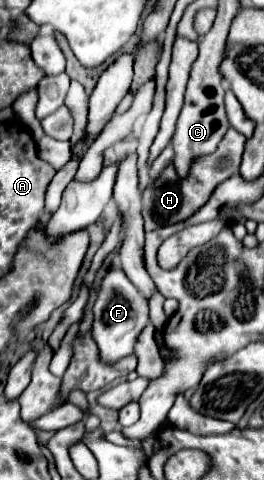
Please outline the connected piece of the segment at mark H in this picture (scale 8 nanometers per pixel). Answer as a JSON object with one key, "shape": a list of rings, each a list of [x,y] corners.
{"shape":[[[230,128],[226,132],[224,140],[220,142],[218,150],[212,156],[204,156],[202,160],[196,160],[196,164],[190,170],[190,176],[184,178],[184,180],[180,180],[174,166],[170,164],[162,172],[162,176],[154,182],[154,186],[142,194],[144,228],[146,230],[156,230],[160,226],[168,226],[168,224],[176,224],[180,220],[186,220],[188,216],[192,216],[192,212],[198,212],[208,202],[208,196],[212,196],[216,186],[220,186],[230,176],[238,174],[242,152],[244,152],[244,140],[246,140],[244,134]]]}

